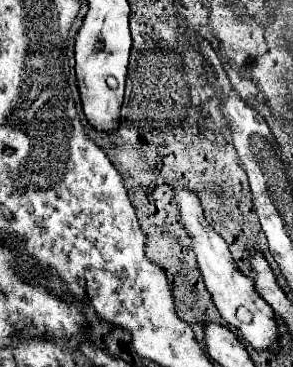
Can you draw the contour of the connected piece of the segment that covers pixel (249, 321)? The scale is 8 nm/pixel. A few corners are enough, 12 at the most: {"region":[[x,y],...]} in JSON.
{"region":[[175,187],[179,221],[215,307],[253,349],[277,349],[275,313],[207,223]]}

